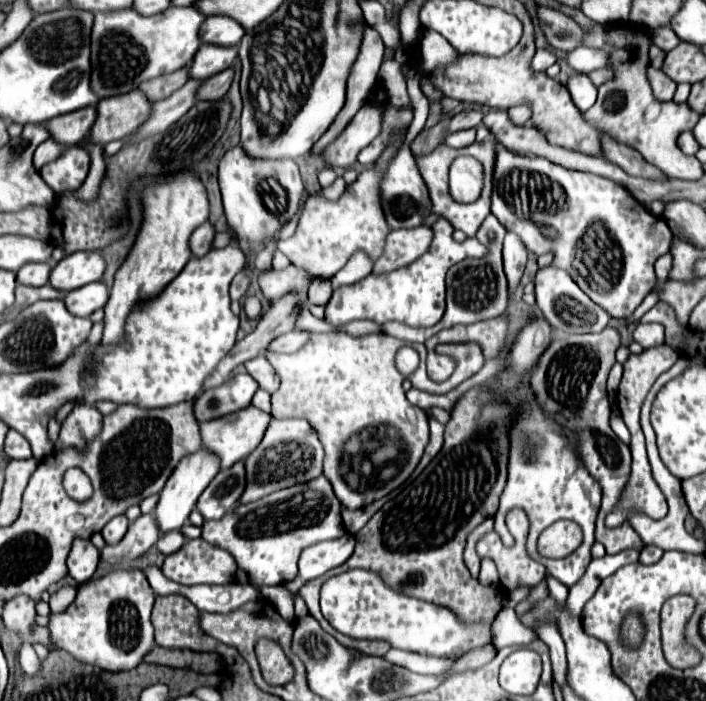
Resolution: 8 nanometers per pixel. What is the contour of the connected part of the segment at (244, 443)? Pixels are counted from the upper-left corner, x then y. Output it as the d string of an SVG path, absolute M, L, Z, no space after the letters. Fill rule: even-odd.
M256 406L242 408L242 410L234 412L234 414L226 414L224 418L214 418L210 422L200 424L200 428L202 428L202 446L212 450L220 458L222 468L230 468L232 464L244 460L260 444L270 420L272 420L272 416L262 412Z

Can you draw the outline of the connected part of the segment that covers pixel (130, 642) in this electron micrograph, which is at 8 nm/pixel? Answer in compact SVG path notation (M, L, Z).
M112 570L102 578L78 586L76 600L64 612L50 612L50 640L78 662L108 672L132 670L156 646L150 622L154 598L156 594L142 570Z

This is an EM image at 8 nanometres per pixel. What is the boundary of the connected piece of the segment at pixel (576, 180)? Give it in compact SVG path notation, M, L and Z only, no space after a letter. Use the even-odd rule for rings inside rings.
M500 148L496 154L492 214L506 230L518 234L526 250L530 250L532 254L542 256L546 252L552 252L552 266L566 270L574 278L574 282L578 282L578 286L586 290L586 294L590 294L590 298L598 302L598 306L602 306L612 318L632 316L646 294L658 284L654 262L670 250L672 242L668 224L662 218L650 214L642 204L634 202L634 198L630 198L630 194L616 182L596 174L566 170L544 158L518 156L514 152L508 152L506 148ZM584 238L594 238L594 252L590 252Z

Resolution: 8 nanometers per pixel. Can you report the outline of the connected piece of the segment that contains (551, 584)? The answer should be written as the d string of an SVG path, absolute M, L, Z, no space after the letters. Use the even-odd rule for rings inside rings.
M550 574L546 576L546 584L548 584L548 590L550 590L550 596L558 602L566 602L568 598L568 588L562 586L562 582L558 582L556 578L552 578Z

